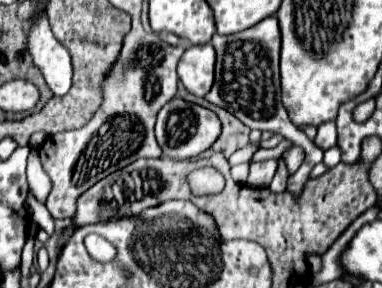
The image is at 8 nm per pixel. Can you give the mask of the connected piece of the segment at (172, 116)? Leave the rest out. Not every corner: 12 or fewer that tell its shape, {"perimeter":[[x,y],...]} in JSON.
{"perimeter":[[181,98],[157,114],[157,142],[175,160],[221,134],[211,110]]}

